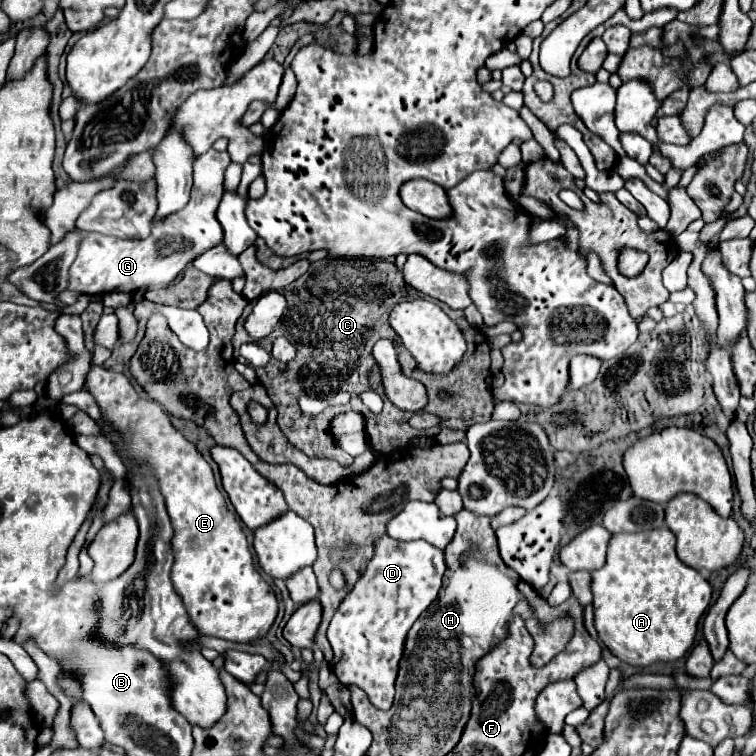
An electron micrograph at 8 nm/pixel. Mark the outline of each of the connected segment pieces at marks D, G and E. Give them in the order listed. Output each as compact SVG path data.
M383 536L375 546L375 558L329 624L327 638L335 652L333 674L341 684L355 684L365 690L379 710L389 710L393 704L393 684L405 636L421 612L437 598L443 572L443 550L421 540L399 542Z
M209 150L203 156L199 156L193 162L193 190L191 190L191 200L189 204L179 210L179 214L171 214L171 218L165 218L163 222L155 222L151 236L145 240L121 240L121 242L111 242L111 236L101 236L93 232L83 234L83 242L79 244L79 254L71 266L69 272L69 290L77 290L81 294L105 294L105 292L137 292L139 288L147 286L169 286L173 278L179 276L179 272L185 270L187 262L195 258L197 254L205 252L211 246L217 246L223 240L223 230L219 222L215 222L215 210L221 202L223 196L223 172L231 164L227 152L217 152Z
M91 366L85 378L85 384L89 386L89 392L97 398L103 416L115 424L115 428L119 428L125 436L127 436L127 444L125 444L125 454L131 454L135 460L145 460L155 468L155 474L159 478L159 486L161 492L165 496L165 504L167 504L167 512L169 518L175 526L175 538L171 542L173 550L175 550L175 570L171 574L177 592L183 598L183 604L187 606L187 612L195 618L197 628L205 634L205 632L213 632L213 636L219 636L223 640L235 642L235 644L251 644L259 638L265 638L269 628L273 626L279 606L277 606L277 598L273 588L259 576L259 572L253 566L253 556L247 544L247 536L241 528L241 524L237 522L237 518L229 512L227 502L223 492L217 488L215 482L215 474L213 468L209 466L209 462L203 458L203 454L197 450L197 446L193 442L189 442L183 432L179 432L167 412L153 400L143 400L141 396L137 396L137 392L133 390L133 386L129 384L125 374L107 370L107 368L99 368L99 366Z

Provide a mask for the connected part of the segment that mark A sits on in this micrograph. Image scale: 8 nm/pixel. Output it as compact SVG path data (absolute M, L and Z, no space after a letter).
M659 528L643 534L615 534L607 550L607 562L593 574L593 608L595 628L601 642L621 662L631 666L651 666L655 662L681 660L697 640L699 618L711 602L711 586L701 572L683 564L675 554L675 534L669 528Z

